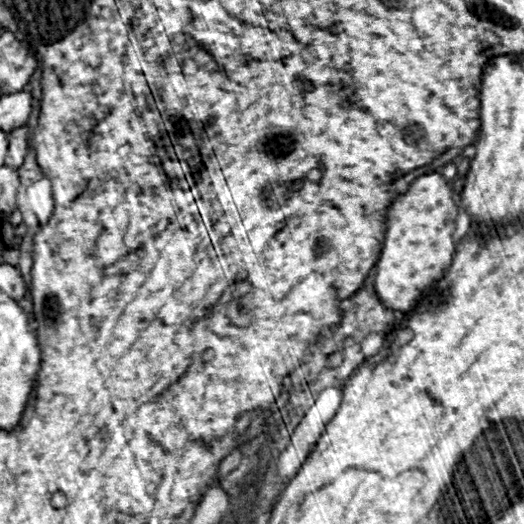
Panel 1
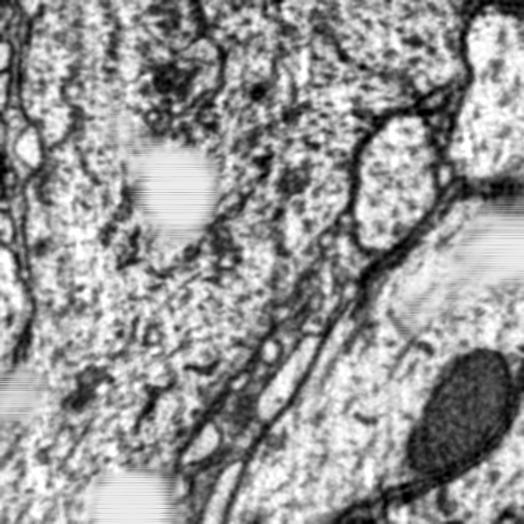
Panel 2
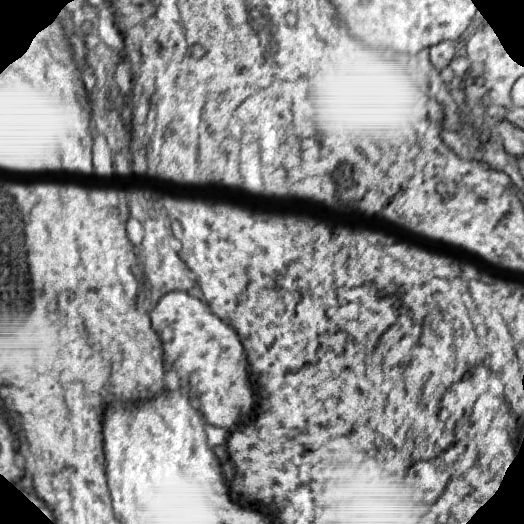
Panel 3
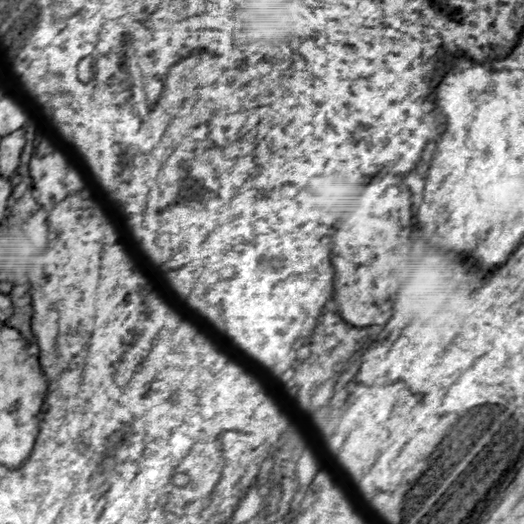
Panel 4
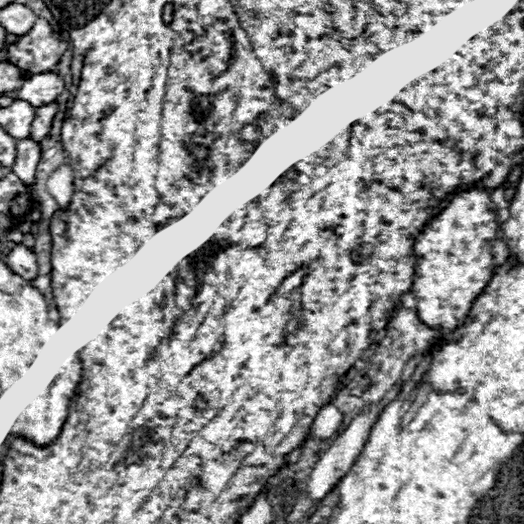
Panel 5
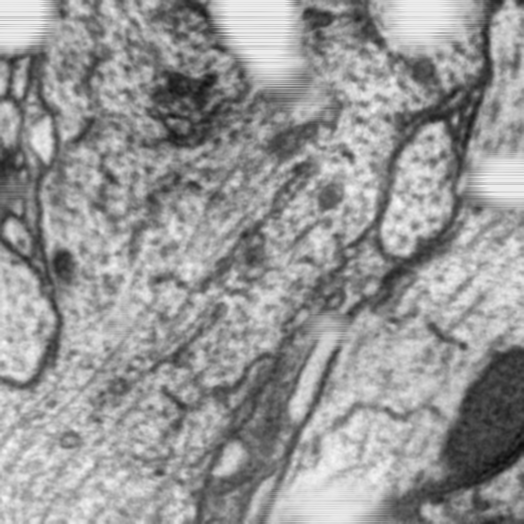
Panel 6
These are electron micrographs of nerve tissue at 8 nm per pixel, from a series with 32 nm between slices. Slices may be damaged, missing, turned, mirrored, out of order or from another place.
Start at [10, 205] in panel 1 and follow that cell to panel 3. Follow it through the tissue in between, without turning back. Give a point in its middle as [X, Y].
[517, 142]

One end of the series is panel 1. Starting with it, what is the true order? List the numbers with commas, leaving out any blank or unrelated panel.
1, 6, 2, 5, 4, 3

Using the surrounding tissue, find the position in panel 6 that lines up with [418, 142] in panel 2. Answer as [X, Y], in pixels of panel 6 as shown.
[439, 153]

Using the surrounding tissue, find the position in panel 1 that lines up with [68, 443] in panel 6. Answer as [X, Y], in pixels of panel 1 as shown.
[58, 504]

